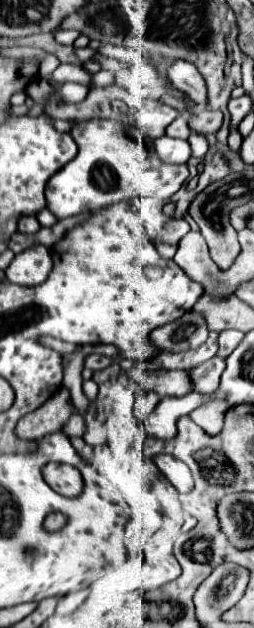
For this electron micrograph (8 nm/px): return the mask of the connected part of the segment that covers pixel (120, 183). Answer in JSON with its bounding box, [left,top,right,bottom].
[45,120,187,220]

